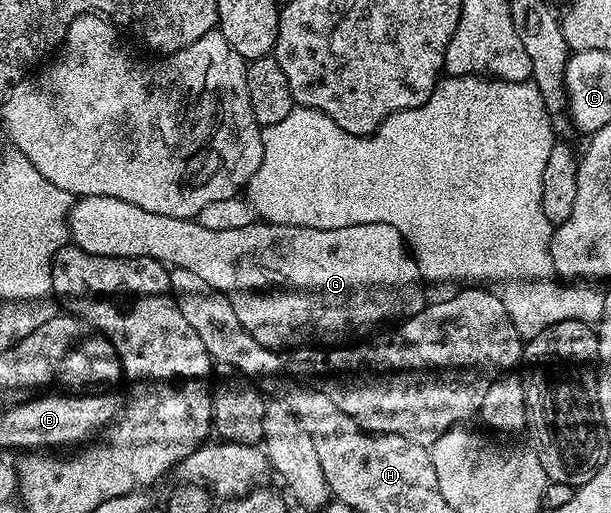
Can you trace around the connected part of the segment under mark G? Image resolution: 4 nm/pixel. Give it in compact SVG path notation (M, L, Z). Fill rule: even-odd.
M82 196L72 205L72 215L68 217L68 230L73 245L86 254L98 254L99 256L113 256L114 258L154 258L159 264L169 269L181 268L182 270L194 270L202 282L206 282L216 292L221 292L225 298L234 306L234 314L242 321L242 326L250 330L250 334L262 346L273 350L295 350L301 346L336 346L341 342L351 341L353 338L360 338L363 332L384 324L387 320L399 321L418 314L424 309L426 297L426 285L420 276L416 265L416 259L411 254L407 244L404 243L404 236L394 230L394 226L386 226L382 222L370 222L362 226L342 226L338 230L314 230L302 226L290 226L289 224L269 224L267 222L255 222L248 226L241 226L234 230L210 230L200 224L199 219L183 220L182 218L170 218L166 214L150 214L150 210L142 210L142 206L134 206L131 202L122 202L122 198L106 198L105 196Z

